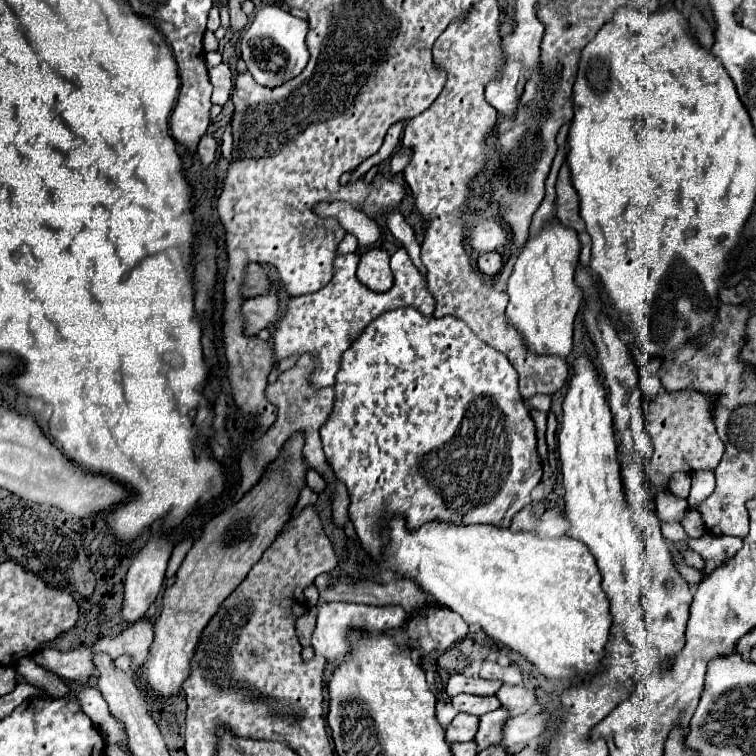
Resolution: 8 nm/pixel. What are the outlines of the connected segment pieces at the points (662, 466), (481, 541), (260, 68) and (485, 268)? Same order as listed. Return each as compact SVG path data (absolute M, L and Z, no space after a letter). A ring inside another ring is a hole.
M680 390L680 392L660 392L654 400L644 400L644 416L646 430L653 444L653 454L649 464L656 464L657 476L650 478L656 489L656 511L664 522L680 522L680 518L688 512L688 502L678 500L666 492L666 484L674 472L696 472L696 470L714 470L724 454L724 444L716 434L712 422L712 406L714 396L706 396L696 390Z
M404 516L384 520L388 544L374 566L390 570L396 578L414 580L426 594L434 596L440 606L446 606L462 616L468 624L478 624L482 630L500 640L508 648L524 654L546 678L584 678L600 666L612 616L610 602L600 588L602 576L596 558L584 542L568 536L542 538L534 532L512 532L496 526L458 526L448 522L426 522L418 530L408 530Z
M264 6L256 12L252 24L246 28L240 40L240 56L248 66L252 78L262 86L280 86L292 78L296 78L308 64L308 48L306 48L308 24L280 6Z
M490 252L490 254L482 254L478 258L478 270L486 276L496 276L502 268L502 258L498 252Z

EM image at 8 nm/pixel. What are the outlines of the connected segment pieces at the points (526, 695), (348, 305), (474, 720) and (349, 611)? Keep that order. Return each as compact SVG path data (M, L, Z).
M506 684L496 692L496 698L500 700L502 708L506 708L510 712L510 718L524 714L528 708L532 708L536 704L536 696L532 690L510 688Z
M400 248L394 256L391 256L390 268L394 274L394 286L382 294L364 288L356 280L354 260L356 260L356 254L338 256L334 260L334 276L322 290L318 290L314 294L290 298L286 304L286 314L278 320L276 330L272 334L274 354L278 360L290 358L290 356L302 356L306 352L316 358L314 372L308 376L308 380L314 388L334 386L334 376L340 368L342 352L382 312L388 312L388 310L400 308L400 306L412 306L412 308L420 310L424 316L430 316L434 312L434 298L426 288L426 280L416 270L416 266L412 264L412 260L404 248Z
M458 714L450 726L446 728L446 742L454 744L454 742L470 742L474 740L474 734L478 732L478 716L466 716L466 714Z
M328 602L320 606L316 630L312 634L312 648L316 654L326 656L330 662L334 656L346 656L348 646L348 630L358 628L366 632L386 632L392 628L400 628L408 620L408 614L402 606L366 606L366 604L350 604L350 602Z

